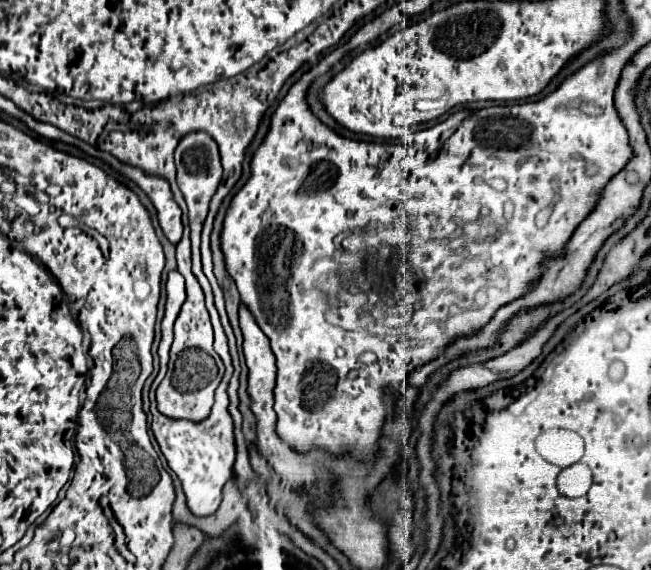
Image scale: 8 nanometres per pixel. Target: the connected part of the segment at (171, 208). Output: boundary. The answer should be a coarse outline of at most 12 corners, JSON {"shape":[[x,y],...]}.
{"shape":[[151,185],[159,225],[171,243],[179,243],[181,209],[171,191]]}

